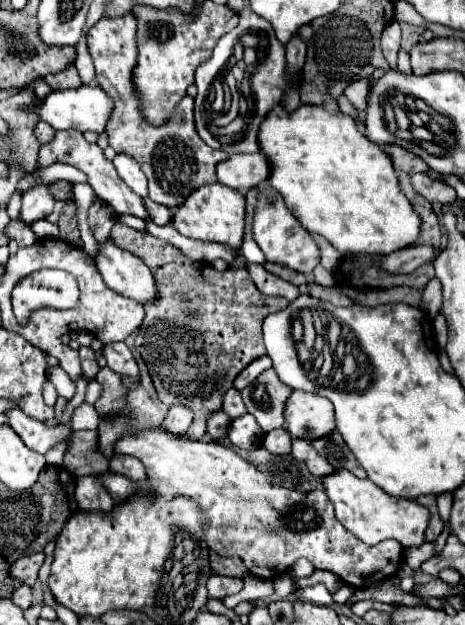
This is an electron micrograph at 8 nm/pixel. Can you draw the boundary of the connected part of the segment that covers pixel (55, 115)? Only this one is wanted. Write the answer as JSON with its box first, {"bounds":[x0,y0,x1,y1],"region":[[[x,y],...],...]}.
{"bounds":[29,86,109,134],"region":[[[81,86],[75,90],[53,90],[45,98],[35,98],[35,102],[29,106],[31,114],[37,114],[39,120],[51,124],[55,130],[65,130],[65,128],[75,128],[81,132],[93,130],[101,134],[105,130],[107,118],[109,118],[109,96],[99,88],[99,86]]]}

